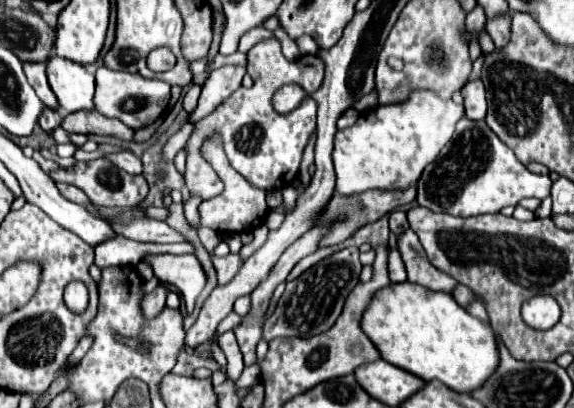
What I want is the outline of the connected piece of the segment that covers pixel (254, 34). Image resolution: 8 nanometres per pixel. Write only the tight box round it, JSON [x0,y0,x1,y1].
[239,27,273,53]

